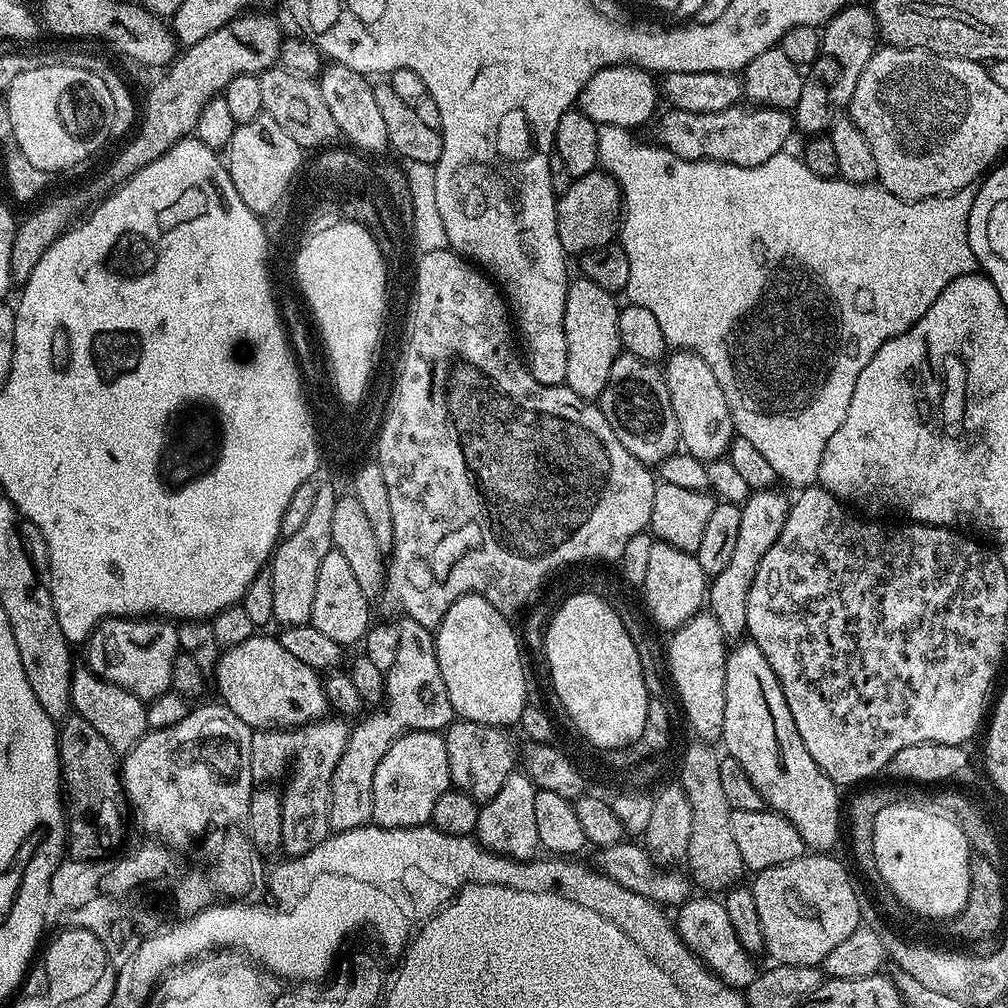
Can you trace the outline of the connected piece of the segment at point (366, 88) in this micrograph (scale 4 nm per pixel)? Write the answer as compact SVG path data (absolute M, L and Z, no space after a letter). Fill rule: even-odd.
M325 63L318 73L318 83L322 90L322 99L326 101L326 107L334 122L338 126L341 137L349 140L353 149L364 154L372 152L389 151L386 125L382 119L378 102L374 102L374 84L365 73L358 70L350 70L350 66Z

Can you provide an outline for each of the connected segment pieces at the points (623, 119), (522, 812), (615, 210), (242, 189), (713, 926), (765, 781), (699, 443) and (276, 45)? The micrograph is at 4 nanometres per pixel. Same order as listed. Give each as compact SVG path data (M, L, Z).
M627 62L611 64L599 68L590 78L590 82L582 86L578 110L598 126L613 124L619 128L634 130L638 124L644 124L648 119L651 121L657 115L656 96L658 100L658 80L653 73Z
M514 770L502 782L502 790L494 798L480 804L474 833L482 847L512 860L531 861L540 848L538 825L534 823L534 798L538 789L523 771Z
M597 170L573 179L572 185L558 196L556 202L556 225L558 226L558 242L562 242L565 253L583 254L611 244L617 239L618 229L622 223L622 197L620 184L610 172Z
M261 114L245 124L236 125L226 149L226 167L238 198L250 206L250 210L261 216L264 209L275 203L276 196L293 187L292 179L300 168L302 149L274 118Z
M693 895L679 905L677 916L674 916L676 932L690 946L693 954L708 965L708 969L718 978L722 978L732 988L737 990L747 989L750 982L758 975L758 967L754 961L753 953L744 947L744 943L734 934L734 926L730 926L730 918L726 915L723 899L711 900L711 895Z
M745 642L727 653L726 666L726 714L724 715L724 734L727 755L732 756L746 770L750 782L762 794L767 807L773 812L780 812L802 834L805 845L812 850L832 850L836 839L840 836L840 796L837 785L810 758L810 750L806 750L806 742L802 742L802 734L798 734L798 726L794 726L794 714L790 714L790 706L786 702L786 694L782 694L782 686L770 666L766 662L766 654L756 644Z
M676 350L667 357L662 371L670 394L670 406L674 406L674 418L678 418L683 451L705 462L721 459L732 445L734 429L730 406L726 406L726 394L722 394L714 370L706 366L698 353Z
M249 10L235 16L226 22L226 26L187 45L177 55L163 73L165 76L149 90L148 101L142 104L142 115L138 120L140 133L117 154L116 161L105 170L104 177L93 186L92 192L96 198L107 196L135 172L168 152L178 141L191 137L196 130L198 114L202 114L206 102L221 95L234 77L259 74L280 60L280 24L266 13L264 10Z

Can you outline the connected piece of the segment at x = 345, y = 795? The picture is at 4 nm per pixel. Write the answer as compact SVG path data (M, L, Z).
M407 618L401 621L398 624L398 654L394 658L394 666L390 666L384 677L382 706L373 711L377 711L373 716L365 715L359 721L361 724L349 731L346 750L342 750L338 766L334 766L328 802L328 826L332 832L354 830L371 821L374 770L382 754L390 750L393 740L405 732L440 732L454 719L450 694L446 694L442 670L438 670L433 629Z

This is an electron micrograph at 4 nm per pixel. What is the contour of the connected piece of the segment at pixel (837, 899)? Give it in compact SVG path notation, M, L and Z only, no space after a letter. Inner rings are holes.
M805 854L757 872L751 879L754 903L758 905L758 922L762 922L764 947L767 955L773 956L773 961L781 964L823 965L826 954L830 954L838 942L850 938L850 934L861 927L860 896L852 885L852 876L847 866L835 860L832 854Z

